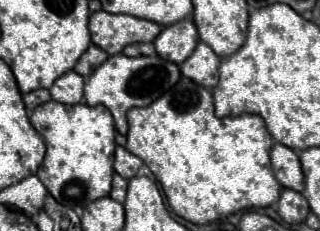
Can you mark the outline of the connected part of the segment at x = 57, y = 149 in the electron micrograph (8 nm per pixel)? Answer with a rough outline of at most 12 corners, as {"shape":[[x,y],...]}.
{"shape":[[49,100],[31,124],[37,176],[59,204],[109,196],[115,124],[105,106]]}

